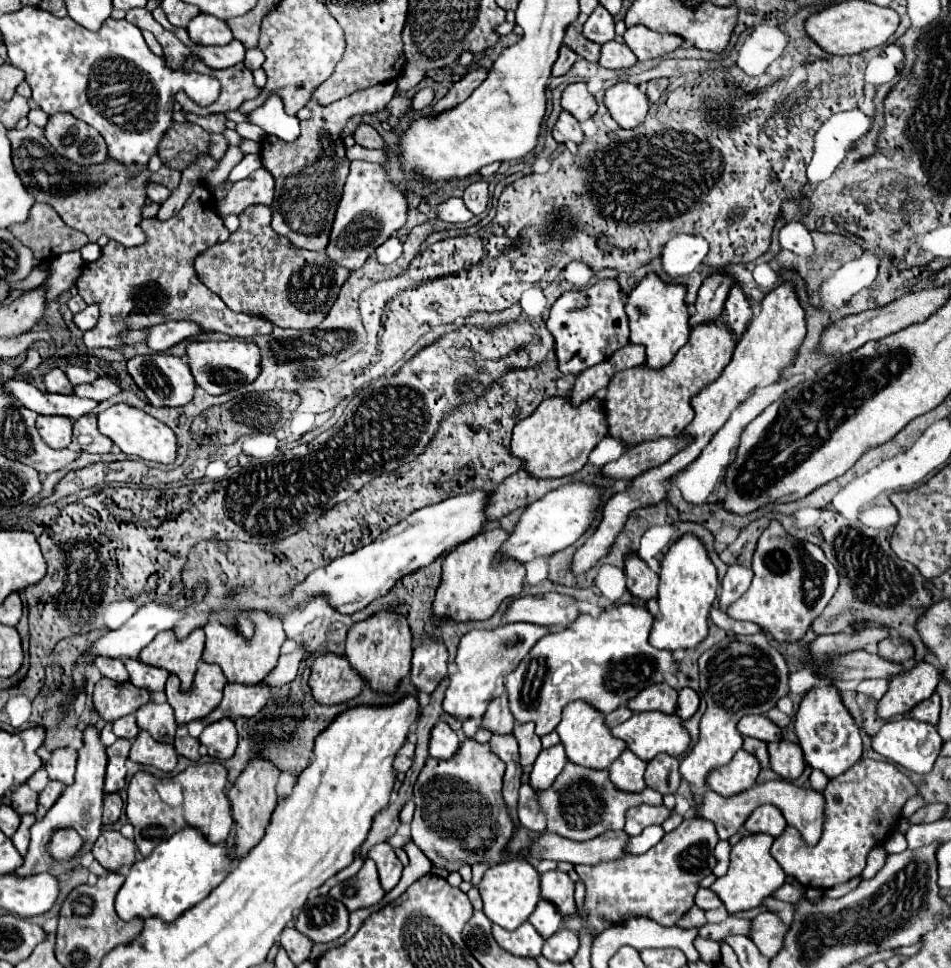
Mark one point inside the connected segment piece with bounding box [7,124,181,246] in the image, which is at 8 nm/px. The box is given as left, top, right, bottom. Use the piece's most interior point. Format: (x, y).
(101, 200)

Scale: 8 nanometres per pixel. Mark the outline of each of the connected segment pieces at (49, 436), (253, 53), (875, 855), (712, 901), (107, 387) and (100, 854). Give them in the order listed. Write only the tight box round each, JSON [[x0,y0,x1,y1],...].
[[37,416,71,448],[245,48,265,70],[861,846,887,880],[695,888,721,910],[75,376,121,402],[93,830,137,872]]

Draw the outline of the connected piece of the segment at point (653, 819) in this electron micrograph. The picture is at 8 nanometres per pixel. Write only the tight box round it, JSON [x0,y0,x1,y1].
[623,804,671,836]

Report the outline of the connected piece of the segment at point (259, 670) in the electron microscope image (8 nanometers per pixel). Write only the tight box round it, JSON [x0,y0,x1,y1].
[203,602,287,684]

